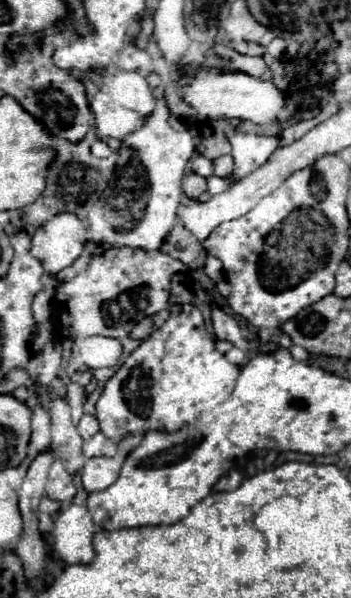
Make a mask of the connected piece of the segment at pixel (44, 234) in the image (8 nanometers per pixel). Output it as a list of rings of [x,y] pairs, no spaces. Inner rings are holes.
[[[59,213],[51,217],[31,237],[35,257],[51,275],[69,267],[83,253],[85,241],[85,223],[71,213]]]

